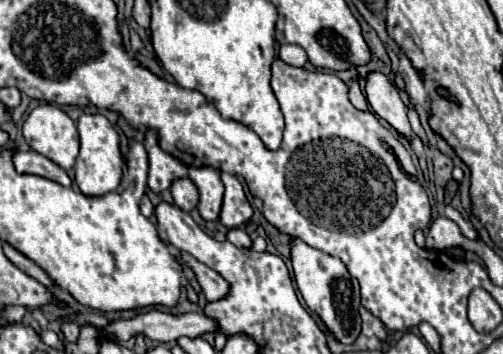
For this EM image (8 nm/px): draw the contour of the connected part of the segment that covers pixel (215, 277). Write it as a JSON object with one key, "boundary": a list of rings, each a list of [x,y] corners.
{"boundary":[[[181,252],[181,264],[185,264],[187,268],[193,270],[193,274],[195,274],[195,278],[197,278],[197,282],[199,282],[199,286],[201,286],[201,290],[207,296],[209,302],[219,300],[221,296],[227,294],[229,284],[215,270],[211,270],[209,266],[201,264],[199,260],[195,260],[193,256],[189,256],[185,252]]]}

